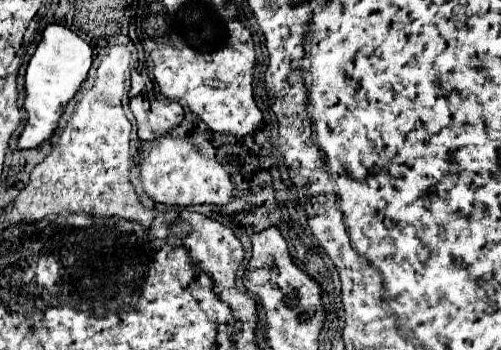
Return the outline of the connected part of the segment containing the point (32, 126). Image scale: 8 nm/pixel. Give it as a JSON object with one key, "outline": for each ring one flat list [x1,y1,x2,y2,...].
{"outline":[[57,23,47,25,43,39,27,65,25,111,27,111,29,119,19,137,17,149,39,147,43,141,47,141,55,133,65,105,77,95,77,91,81,89,81,83,87,79,87,71,91,67,91,57,93,57,91,47,79,35,75,35,71,29,57,25]]}

